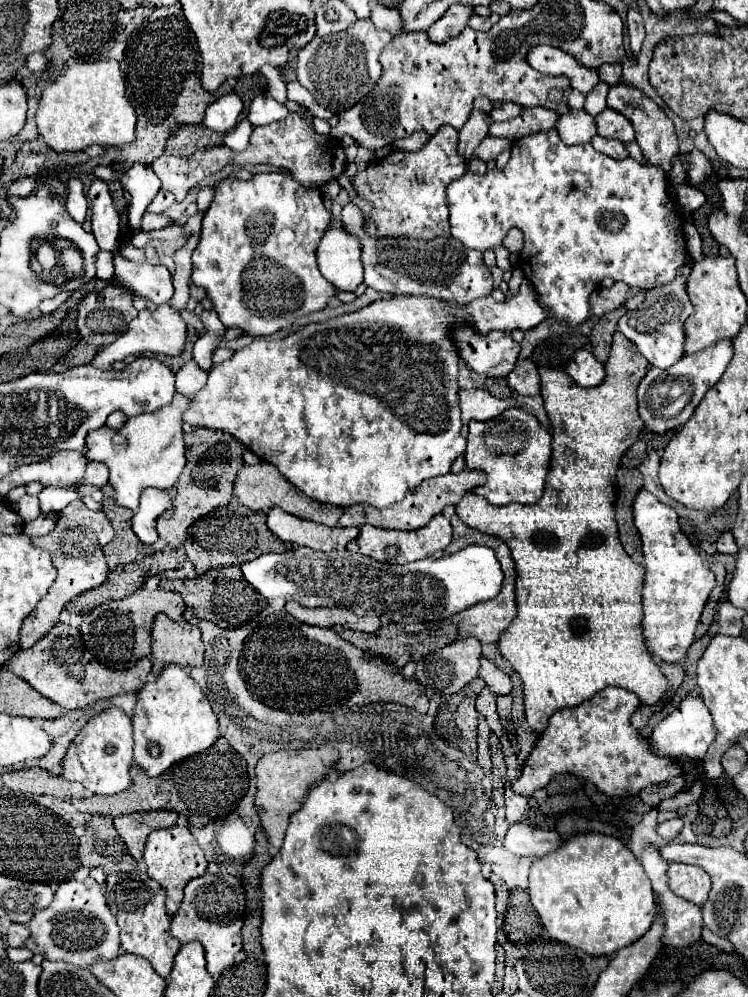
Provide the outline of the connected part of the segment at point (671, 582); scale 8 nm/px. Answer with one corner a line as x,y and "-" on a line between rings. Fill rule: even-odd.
645,489
633,503
635,525
643,541
645,583
643,583
643,637
651,653
665,663
685,661
687,649
695,641
695,627
707,597
715,585
715,575
707,571
695,545
681,533
677,513
673,507
657,501
655,495

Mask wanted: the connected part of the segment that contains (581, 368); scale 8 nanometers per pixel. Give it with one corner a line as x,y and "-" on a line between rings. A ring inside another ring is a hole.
579,349
565,371
581,387
597,387
605,379
605,365
599,363
589,349

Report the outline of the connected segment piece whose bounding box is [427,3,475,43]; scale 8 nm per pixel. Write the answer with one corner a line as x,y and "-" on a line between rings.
455,3
455,5
451,5
451,9
447,9
447,13
439,21
435,21
435,25
431,25
431,29
427,29
427,33
429,33
431,41
443,43
449,37
457,37
467,27
467,21
473,15
475,15
473,7

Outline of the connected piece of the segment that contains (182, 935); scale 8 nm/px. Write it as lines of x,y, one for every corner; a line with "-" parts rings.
205,873
203,877
195,877
187,883
187,893
183,897
183,905
173,915
171,921
171,935
175,935
181,943
199,941
205,947
207,957
207,971
211,977
219,977
223,971
233,969
235,955
243,949
243,917
245,917
245,889
241,881
233,875
221,873
211,875

